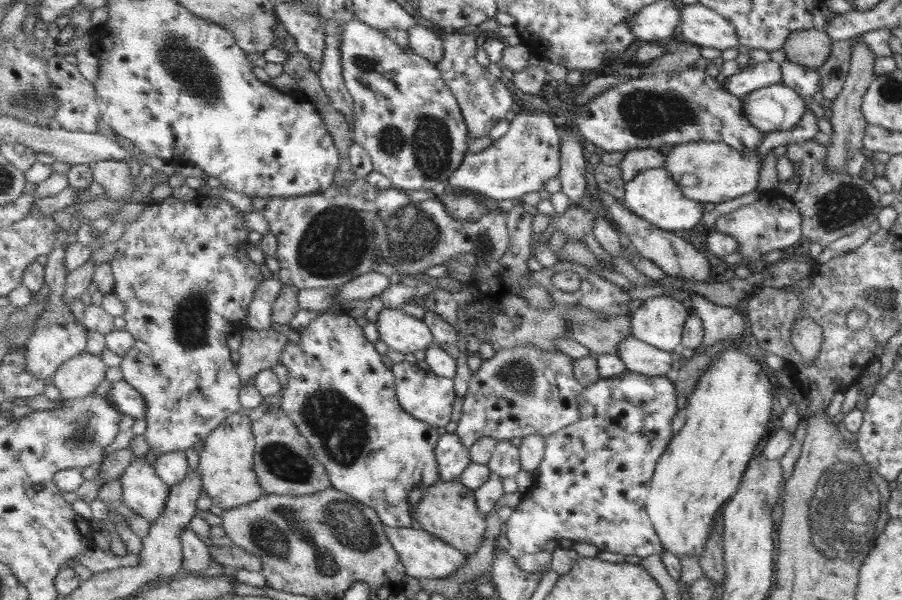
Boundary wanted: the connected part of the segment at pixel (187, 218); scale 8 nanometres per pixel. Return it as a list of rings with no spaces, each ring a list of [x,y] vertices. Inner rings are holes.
[[[199,195],[195,199],[185,202],[180,198],[171,196],[169,199],[161,200],[159,203],[149,201],[149,206],[132,223],[126,225],[125,233],[117,241],[117,244],[120,249],[118,249],[118,254],[111,262],[116,280],[113,292],[127,307],[123,315],[123,318],[127,321],[126,330],[132,332],[136,337],[135,348],[124,357],[121,366],[123,378],[144,395],[146,400],[148,411],[145,418],[149,423],[149,430],[145,438],[150,449],[155,450],[158,455],[179,452],[179,450],[190,450],[198,442],[205,441],[208,437],[211,437],[219,429],[219,426],[223,425],[233,414],[244,411],[241,402],[241,391],[245,383],[242,376],[240,376],[238,365],[234,364],[234,360],[232,360],[230,346],[220,344],[220,334],[224,338],[226,334],[232,334],[236,328],[242,328],[242,324],[247,326],[252,302],[255,301],[256,292],[258,292],[260,284],[264,282],[262,268],[256,262],[250,260],[250,254],[248,254],[250,244],[248,218],[240,208],[236,208],[232,202],[222,200],[222,198]]]

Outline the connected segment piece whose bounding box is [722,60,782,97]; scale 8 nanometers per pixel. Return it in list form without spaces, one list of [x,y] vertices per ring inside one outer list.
[[[772,60],[760,62],[752,69],[743,67],[740,73],[722,79],[732,94],[738,97],[746,96],[764,86],[782,83],[781,64]]]

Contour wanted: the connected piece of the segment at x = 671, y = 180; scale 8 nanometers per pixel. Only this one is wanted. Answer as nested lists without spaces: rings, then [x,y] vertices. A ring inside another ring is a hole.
[[[655,168],[642,171],[634,180],[626,184],[626,205],[660,228],[687,234],[700,229],[702,208],[705,204],[689,198],[675,176],[668,168]]]

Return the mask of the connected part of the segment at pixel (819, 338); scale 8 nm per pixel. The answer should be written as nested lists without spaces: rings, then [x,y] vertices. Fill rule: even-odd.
[[[800,318],[792,326],[790,340],[792,345],[796,347],[796,351],[804,357],[804,361],[808,365],[812,365],[814,359],[818,357],[818,351],[823,341],[822,329],[812,318]]]

